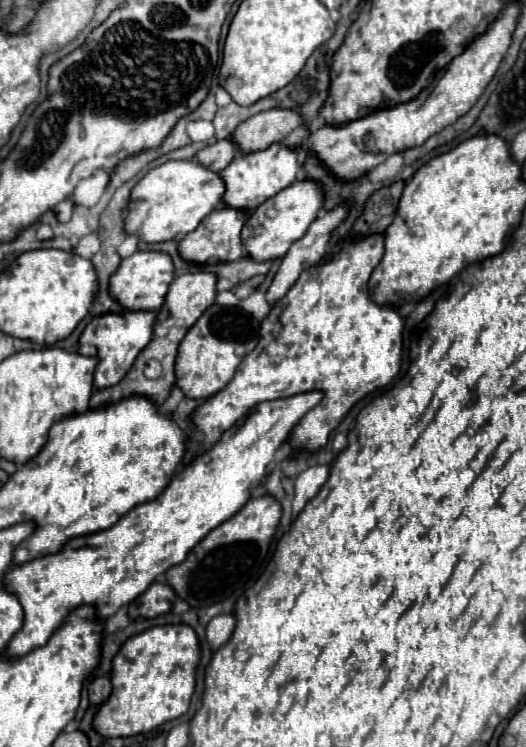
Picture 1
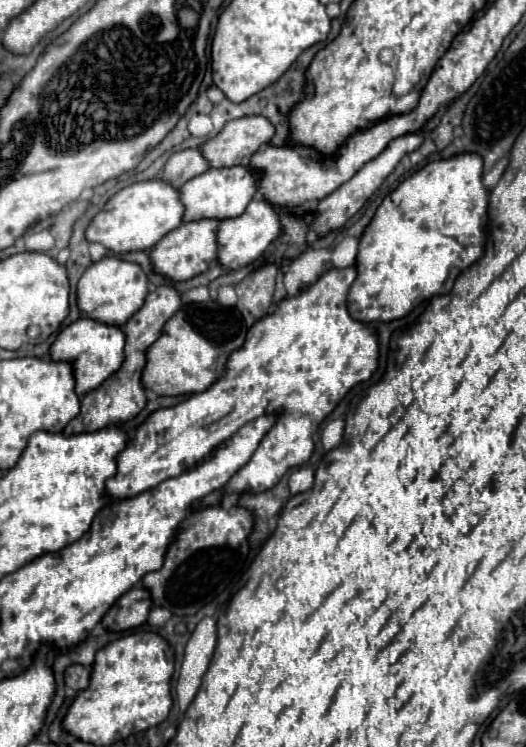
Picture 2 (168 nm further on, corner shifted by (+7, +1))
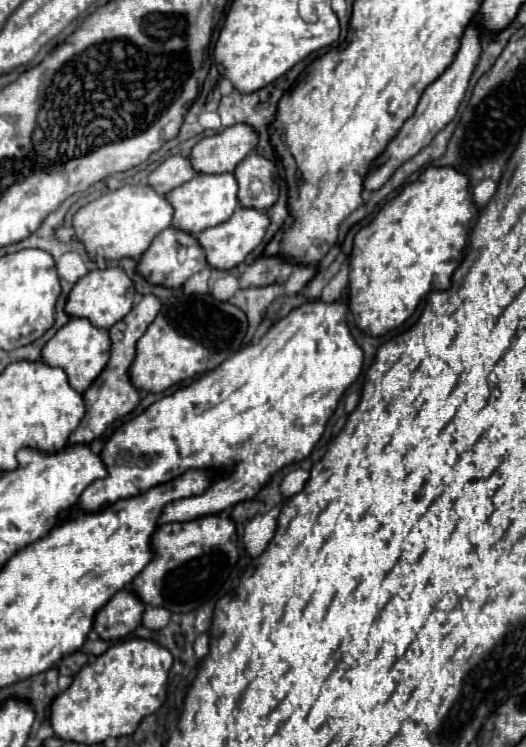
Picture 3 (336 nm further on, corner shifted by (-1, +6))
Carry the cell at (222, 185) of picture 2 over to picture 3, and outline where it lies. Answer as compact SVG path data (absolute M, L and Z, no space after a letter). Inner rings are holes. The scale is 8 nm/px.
M232 172L226 174L196 174L190 182L174 188L170 194L166 194L166 200L174 206L174 220L172 226L178 230L186 230L194 236L198 236L202 230L218 226L234 214L234 210L240 206L238 202L238 182Z

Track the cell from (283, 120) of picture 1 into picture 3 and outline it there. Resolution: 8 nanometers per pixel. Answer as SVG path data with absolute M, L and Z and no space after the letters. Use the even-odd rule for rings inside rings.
M234 124L220 134L202 138L190 152L190 162L196 172L222 174L232 172L258 146L258 134L252 126Z

